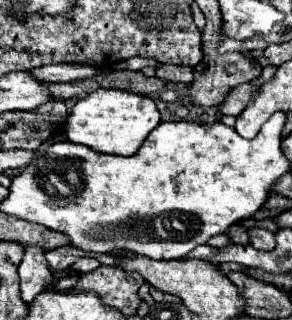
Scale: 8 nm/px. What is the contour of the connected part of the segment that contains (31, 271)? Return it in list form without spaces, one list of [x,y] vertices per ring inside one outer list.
[[[27,248],[25,256],[19,264],[19,286],[21,286],[21,298],[29,304],[37,294],[41,294],[45,288],[51,286],[53,272],[47,266],[47,260],[43,256],[41,248]]]

